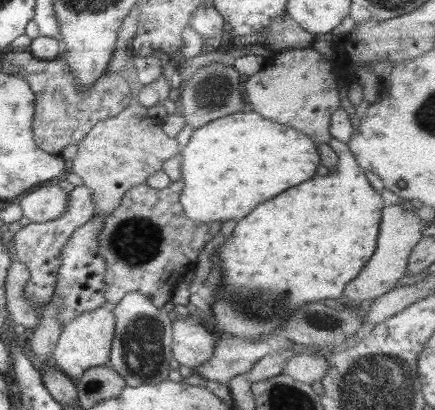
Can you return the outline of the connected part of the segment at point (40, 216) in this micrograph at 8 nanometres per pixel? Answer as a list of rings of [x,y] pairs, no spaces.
[[[51,183],[25,194],[19,200],[19,206],[24,214],[24,221],[44,223],[65,213],[65,209],[69,207],[69,197],[59,185]]]

